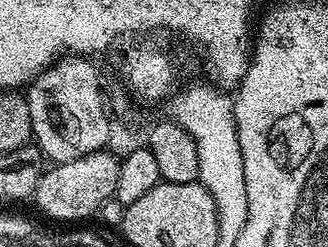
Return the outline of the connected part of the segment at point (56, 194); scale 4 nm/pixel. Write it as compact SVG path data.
M111 150L92 152L80 159L59 162L47 168L32 198L33 204L48 217L66 223L82 223L90 216L99 214L103 203L113 198L116 182L119 179L121 160L114 157Z

